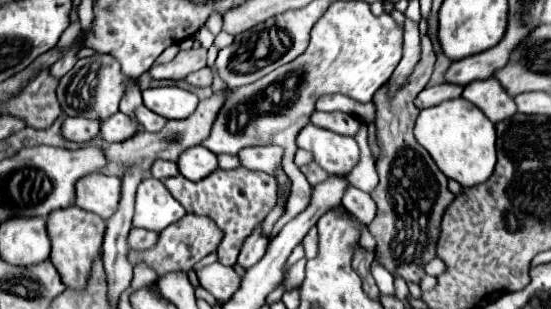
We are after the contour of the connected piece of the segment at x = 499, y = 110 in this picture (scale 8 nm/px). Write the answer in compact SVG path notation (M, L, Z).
M495 78L477 80L477 82L467 84L463 90L463 98L475 104L479 110L483 110L483 114L493 124L507 120L509 116L517 112L513 98L505 92L505 88L501 88L499 80Z

